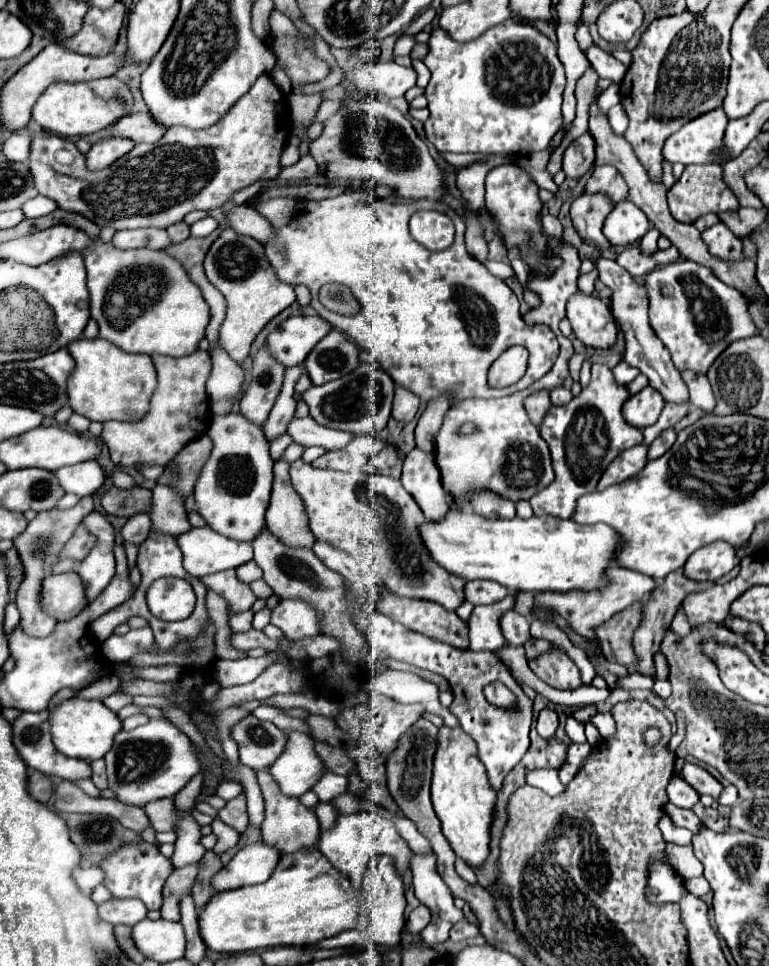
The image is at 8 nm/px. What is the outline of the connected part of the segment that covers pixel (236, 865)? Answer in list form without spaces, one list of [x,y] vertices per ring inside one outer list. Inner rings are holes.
[[[264,840],[246,844],[242,850],[236,852],[236,856],[224,866],[212,880],[212,886],[222,890],[234,890],[238,886],[246,884],[258,884],[264,882],[276,868],[280,858],[278,848],[266,844]]]

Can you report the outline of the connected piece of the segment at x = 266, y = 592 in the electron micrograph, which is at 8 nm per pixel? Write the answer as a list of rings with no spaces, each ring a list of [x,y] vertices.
[[[254,580],[254,582],[250,584],[250,588],[252,588],[254,596],[260,598],[260,600],[266,600],[268,596],[272,596],[272,592],[270,592],[270,588],[268,588],[268,584],[266,584],[264,580]]]

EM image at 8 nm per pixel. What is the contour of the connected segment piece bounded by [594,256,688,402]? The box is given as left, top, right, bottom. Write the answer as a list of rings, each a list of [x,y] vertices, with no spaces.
[[[596,258],[594,266],[598,270],[598,278],[602,280],[602,284],[606,284],[612,290],[610,302],[612,302],[612,314],[618,320],[622,332],[624,332],[624,340],[626,340],[626,354],[624,360],[638,368],[650,382],[652,388],[656,388],[664,400],[668,402],[686,402],[688,400],[688,388],[680,376],[680,372],[674,368],[672,360],[670,360],[670,352],[668,348],[658,340],[658,336],[654,334],[654,330],[650,328],[650,318],[648,318],[648,296],[646,296],[646,286],[636,282],[622,266],[618,266],[614,260],[610,258]]]

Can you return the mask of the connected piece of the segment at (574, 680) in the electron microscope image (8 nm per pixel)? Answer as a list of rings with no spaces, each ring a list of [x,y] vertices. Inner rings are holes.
[[[550,644],[550,652],[546,652],[546,656],[538,656],[538,660],[530,660],[528,664],[538,678],[558,690],[574,690],[582,686],[578,666],[556,644]]]

